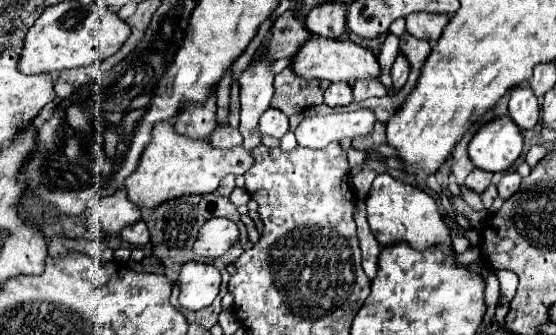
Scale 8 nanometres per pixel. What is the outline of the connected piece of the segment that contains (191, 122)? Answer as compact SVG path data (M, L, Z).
M215 98L209 100L209 104L201 104L201 108L185 108L185 112L181 112L181 118L173 122L175 132L193 140L207 140L217 128L215 110Z

